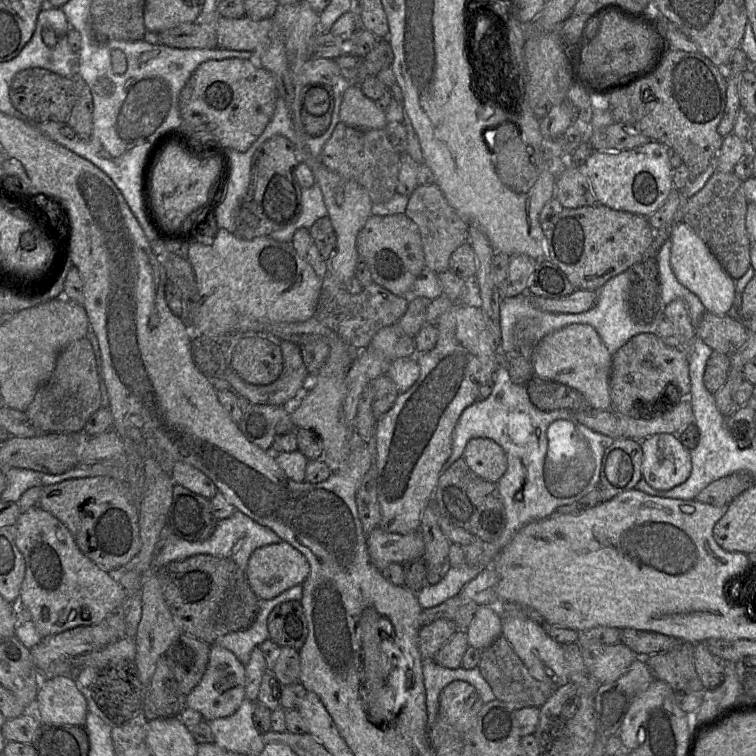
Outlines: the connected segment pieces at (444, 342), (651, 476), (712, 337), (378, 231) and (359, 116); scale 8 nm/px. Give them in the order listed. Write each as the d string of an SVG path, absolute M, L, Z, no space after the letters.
M454 303L440 317L437 328L439 333L435 347L426 353L416 354L416 359L420 367L419 378L410 389L398 395L393 406L377 420L375 428L373 447L375 452L375 467L377 469L377 495L382 514L379 526L390 533L409 534L419 530L422 513L433 502L434 491L441 475L441 468L451 455L455 426L464 409L477 401L480 389L493 379L495 371L499 366L499 350L489 334L480 308L463 303Z
M659 433L641 441L642 478L654 489L670 490L691 473L690 451L675 434Z
M706 311L697 326L697 335L713 351L731 355L747 340L750 331L734 315Z
M404 213L370 216L357 236L356 248L359 260L367 264L375 284L408 300L413 297L412 287L425 268L425 259L419 230Z
M351 86L344 92L339 120L350 127L364 130L386 127L385 114L362 93L359 86Z

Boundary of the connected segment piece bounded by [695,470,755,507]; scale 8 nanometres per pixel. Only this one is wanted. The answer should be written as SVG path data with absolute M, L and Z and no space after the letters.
M739 470L708 484L697 494L695 500L715 507L729 505L754 482L755 479L750 472Z

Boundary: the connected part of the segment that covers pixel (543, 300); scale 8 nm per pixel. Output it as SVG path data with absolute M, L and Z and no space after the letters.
M576 289L570 295L561 298L537 296L533 304L549 313L580 313L591 309L597 301L597 291Z

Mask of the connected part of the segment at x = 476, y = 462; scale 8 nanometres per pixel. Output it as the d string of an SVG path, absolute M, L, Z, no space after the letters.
M473 438L465 446L462 459L480 478L497 483L505 474L508 462L503 448L489 438Z

